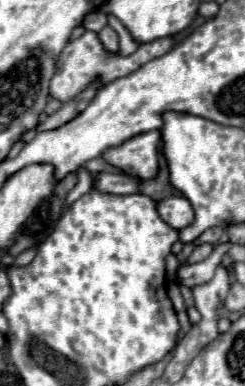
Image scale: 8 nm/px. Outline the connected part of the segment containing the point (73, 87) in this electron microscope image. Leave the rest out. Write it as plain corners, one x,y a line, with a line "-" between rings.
85,32
81,38
71,40
63,48
63,52
57,60
57,72
55,72
55,76
51,78
51,84
49,84
49,96
59,100
59,102
67,102
67,100
75,98
79,92
83,92
91,82
99,80
101,84
109,84
109,82
113,82
121,76
127,76
127,74
135,72
141,64
167,54
173,46
175,46
175,38
167,36
167,38
157,38
157,40
151,40
151,42
143,42
143,44
139,44
139,48
131,56
121,56
119,52
107,52
103,48
97,32

